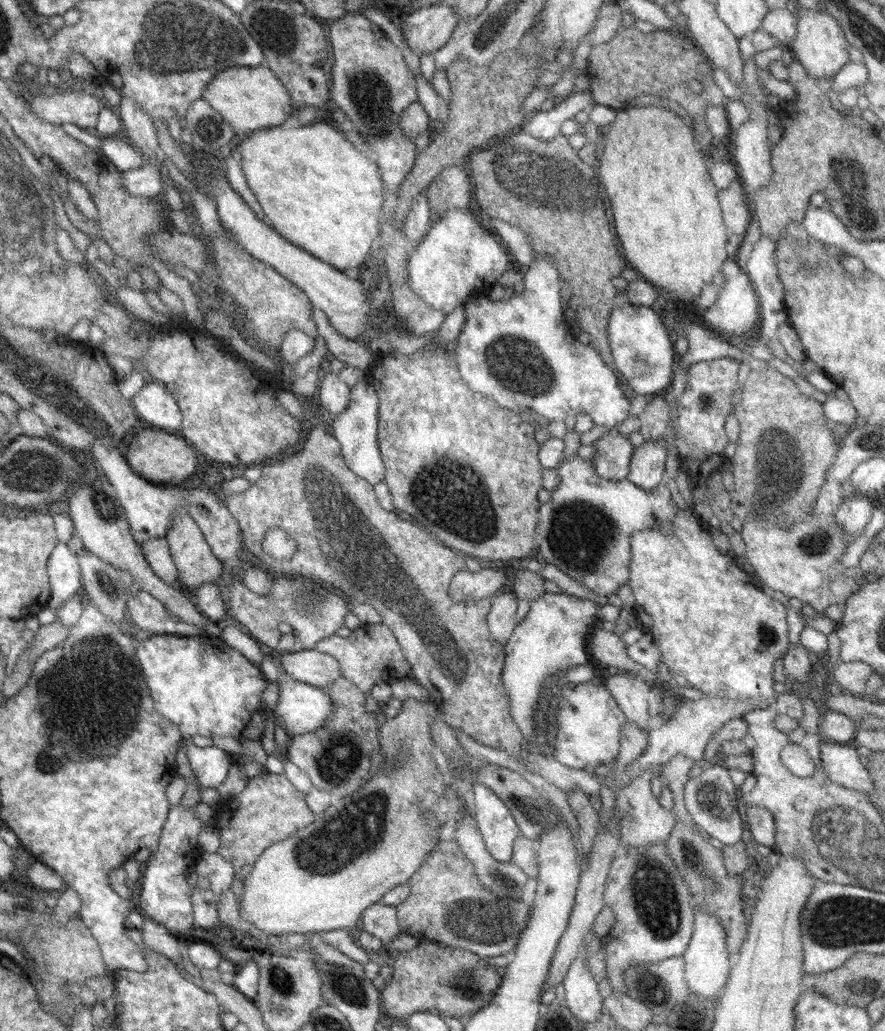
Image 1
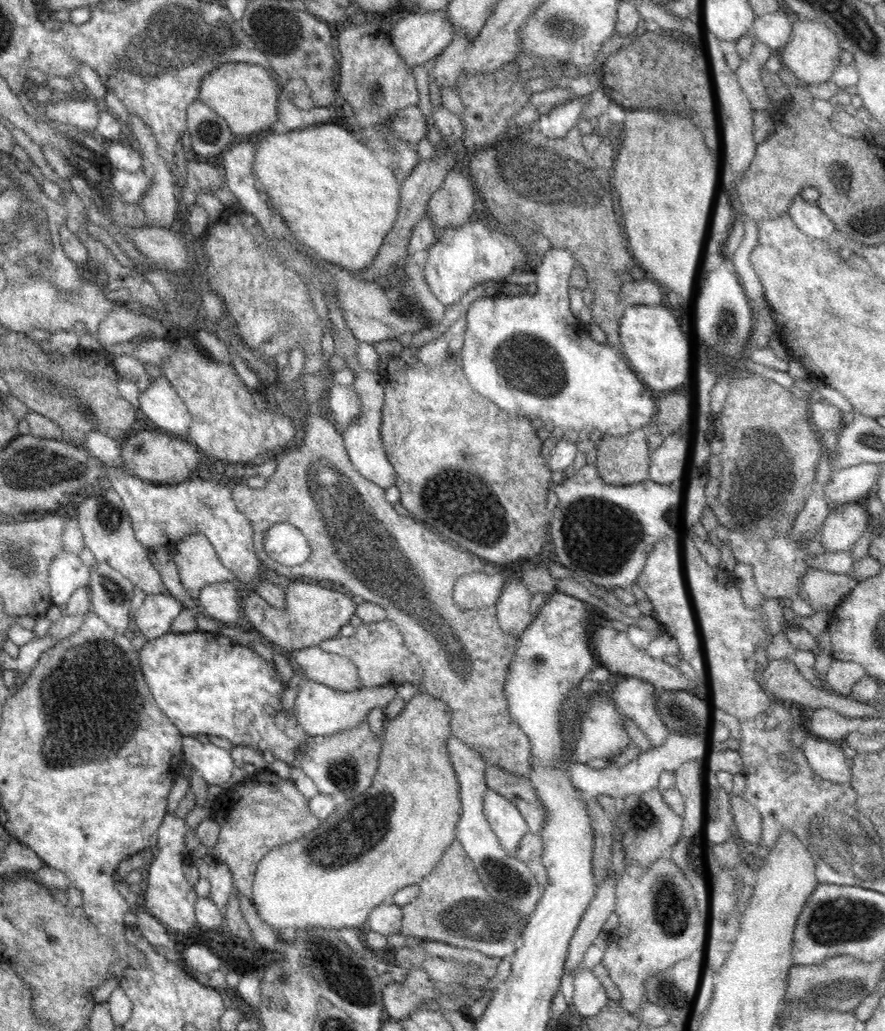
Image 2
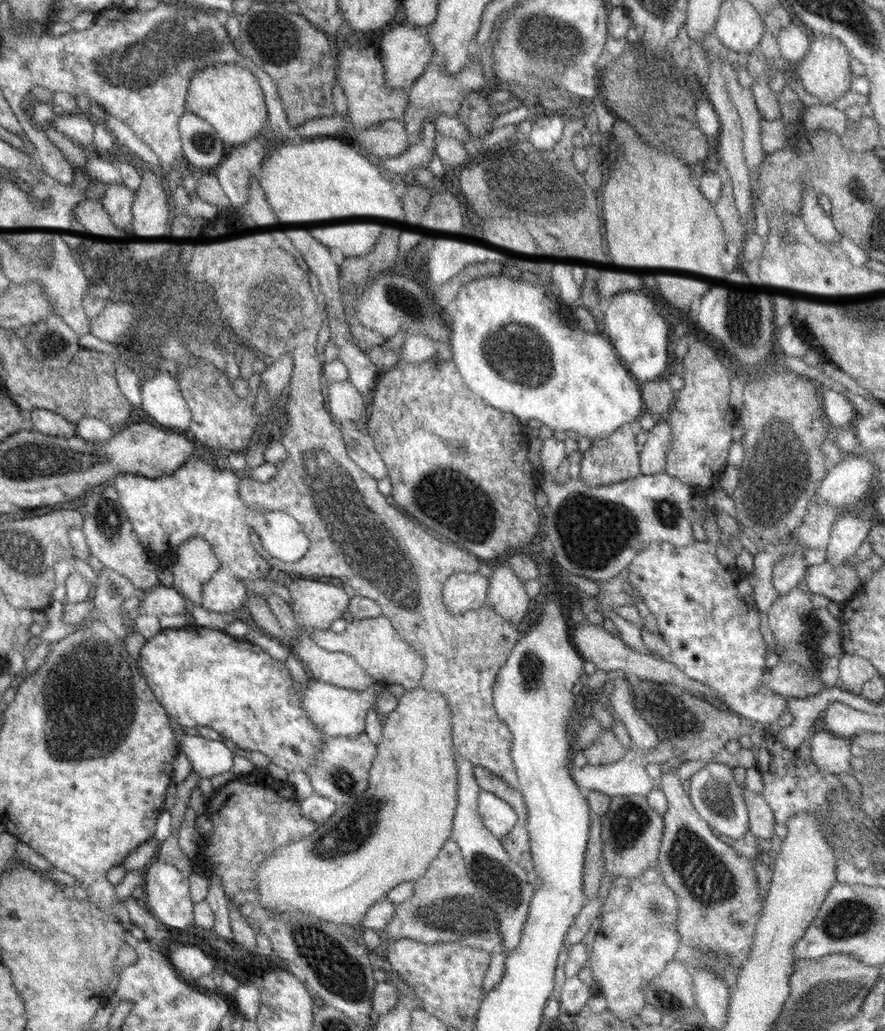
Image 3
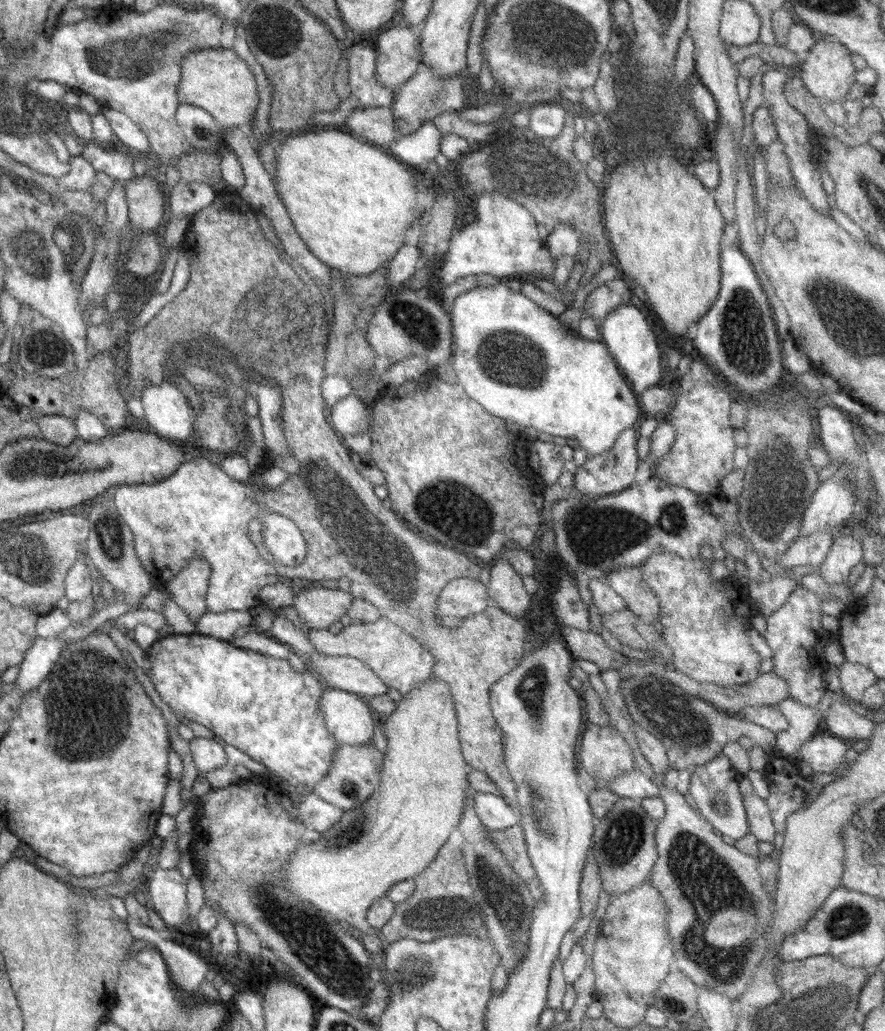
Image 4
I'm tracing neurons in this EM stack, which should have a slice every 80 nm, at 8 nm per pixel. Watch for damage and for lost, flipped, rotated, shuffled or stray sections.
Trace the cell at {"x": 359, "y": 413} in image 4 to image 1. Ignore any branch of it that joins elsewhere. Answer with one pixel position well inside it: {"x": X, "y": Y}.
{"x": 335, "y": 397}

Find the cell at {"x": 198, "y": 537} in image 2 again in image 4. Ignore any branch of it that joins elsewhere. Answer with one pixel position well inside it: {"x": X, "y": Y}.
{"x": 188, "y": 589}

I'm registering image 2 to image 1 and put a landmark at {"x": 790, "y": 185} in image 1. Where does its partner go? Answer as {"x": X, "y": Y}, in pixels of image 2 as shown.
{"x": 776, "y": 185}

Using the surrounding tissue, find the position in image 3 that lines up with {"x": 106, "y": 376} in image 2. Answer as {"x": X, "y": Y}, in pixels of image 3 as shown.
{"x": 105, "y": 369}

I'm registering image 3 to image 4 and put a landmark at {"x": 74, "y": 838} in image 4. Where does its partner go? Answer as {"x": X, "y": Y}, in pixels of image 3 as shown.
{"x": 74, "y": 836}

